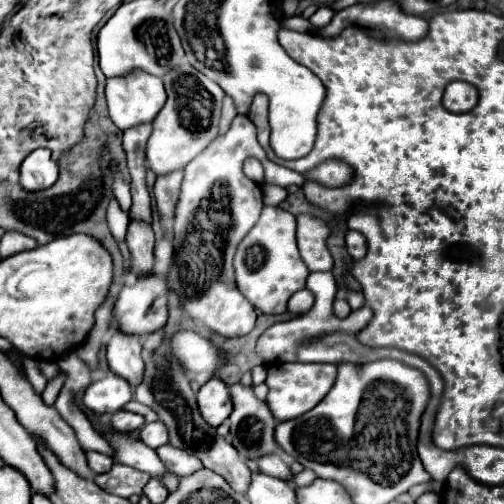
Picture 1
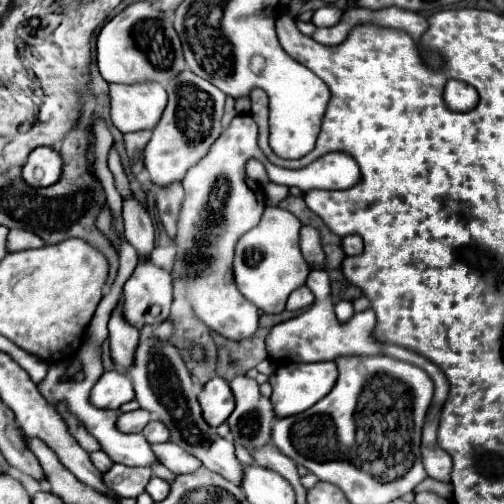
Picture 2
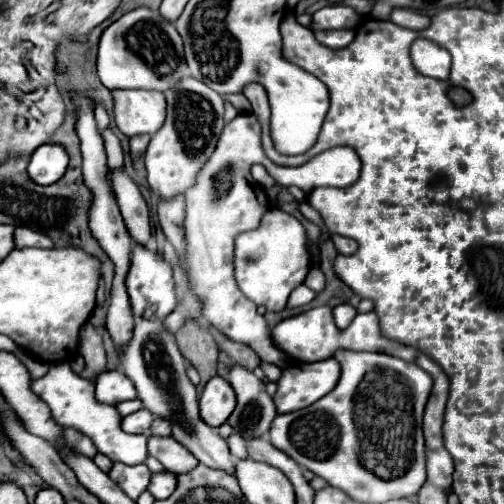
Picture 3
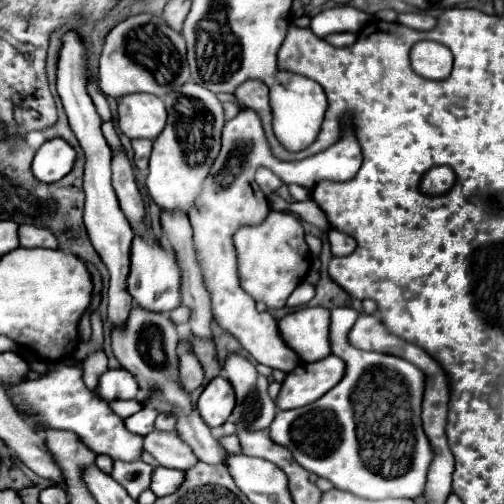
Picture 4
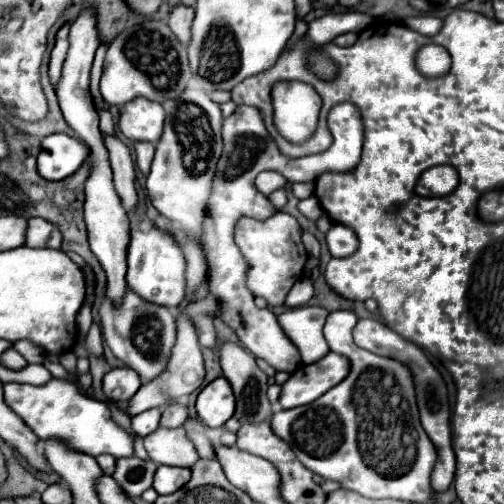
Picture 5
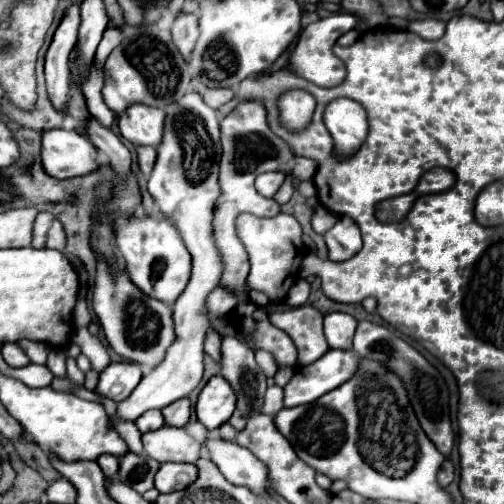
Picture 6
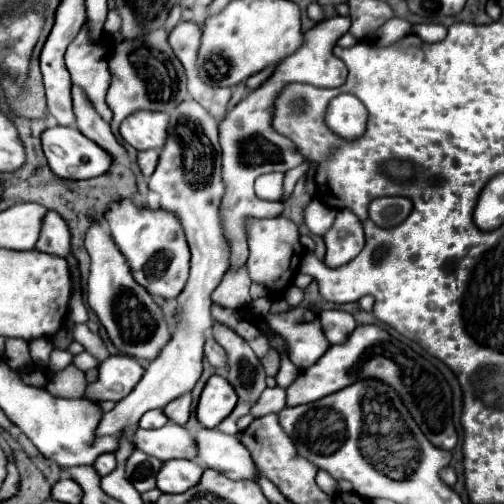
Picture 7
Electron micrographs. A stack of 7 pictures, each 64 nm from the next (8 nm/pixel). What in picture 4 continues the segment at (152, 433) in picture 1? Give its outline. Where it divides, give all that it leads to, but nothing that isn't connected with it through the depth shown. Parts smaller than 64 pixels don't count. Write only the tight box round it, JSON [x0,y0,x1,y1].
[156,412,176,430]

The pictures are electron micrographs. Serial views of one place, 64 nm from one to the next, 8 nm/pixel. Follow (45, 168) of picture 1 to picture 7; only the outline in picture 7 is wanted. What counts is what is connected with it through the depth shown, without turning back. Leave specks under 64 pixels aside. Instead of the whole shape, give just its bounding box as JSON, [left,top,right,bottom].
[42,126,112,180]

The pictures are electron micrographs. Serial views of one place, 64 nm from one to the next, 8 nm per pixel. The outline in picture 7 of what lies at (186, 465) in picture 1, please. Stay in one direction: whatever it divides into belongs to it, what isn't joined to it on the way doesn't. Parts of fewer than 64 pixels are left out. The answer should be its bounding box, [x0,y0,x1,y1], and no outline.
[134,422,196,462]

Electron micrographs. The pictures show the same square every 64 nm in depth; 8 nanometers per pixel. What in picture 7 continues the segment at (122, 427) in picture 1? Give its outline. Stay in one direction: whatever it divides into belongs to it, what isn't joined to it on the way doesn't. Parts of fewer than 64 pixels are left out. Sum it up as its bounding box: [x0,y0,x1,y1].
[138,410,168,428]

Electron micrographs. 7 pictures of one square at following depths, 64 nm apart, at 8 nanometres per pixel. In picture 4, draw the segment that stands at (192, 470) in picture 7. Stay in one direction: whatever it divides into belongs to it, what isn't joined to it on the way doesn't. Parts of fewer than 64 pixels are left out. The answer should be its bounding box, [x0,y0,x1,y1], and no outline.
[150,466,184,496]

